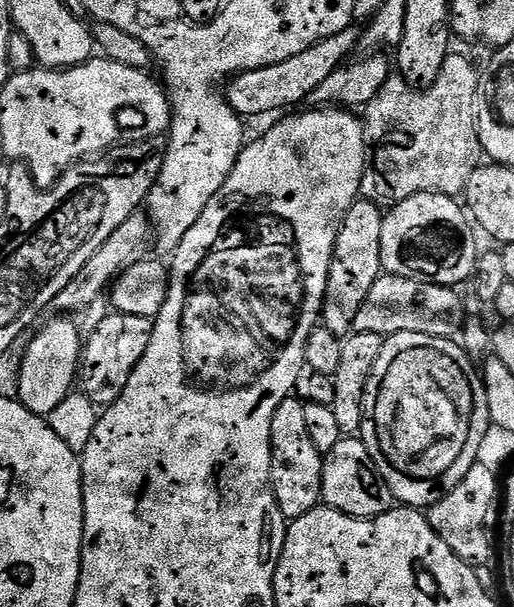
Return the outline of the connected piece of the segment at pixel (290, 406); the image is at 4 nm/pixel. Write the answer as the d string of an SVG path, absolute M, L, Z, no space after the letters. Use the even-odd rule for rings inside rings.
M300 399L283 401L274 411L274 419L270 423L270 443L272 444L272 466L270 479L272 490L276 496L278 507L282 511L285 522L296 521L322 501L322 471L325 454L314 447L310 440L305 422L306 404Z

